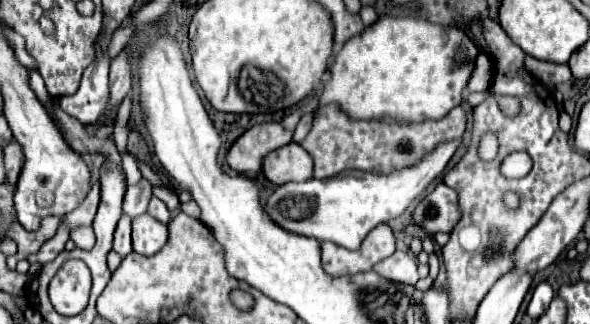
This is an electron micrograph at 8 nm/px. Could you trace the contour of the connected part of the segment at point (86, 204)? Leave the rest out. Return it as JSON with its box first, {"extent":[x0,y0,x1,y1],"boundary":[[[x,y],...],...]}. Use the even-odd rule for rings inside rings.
{"extent":[62,182,100,230],"boundary":[[[96,182],[92,186],[90,194],[86,196],[86,200],[74,212],[70,212],[62,218],[62,222],[68,226],[68,230],[74,230],[78,226],[90,226],[94,222],[94,214],[98,210],[98,200],[100,200],[100,186]]]}

